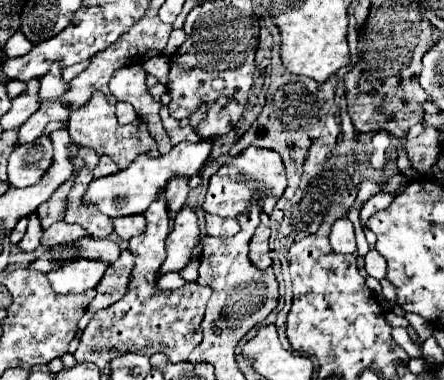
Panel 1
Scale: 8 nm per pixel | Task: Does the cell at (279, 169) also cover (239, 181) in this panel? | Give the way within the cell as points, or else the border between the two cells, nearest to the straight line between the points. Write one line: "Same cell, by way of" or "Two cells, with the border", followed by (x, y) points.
Same cell, by way of (258, 174)

